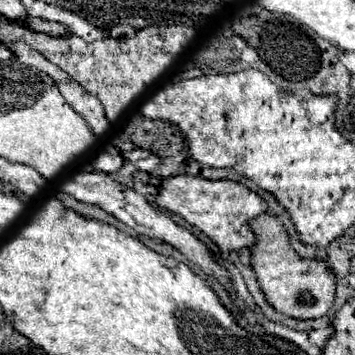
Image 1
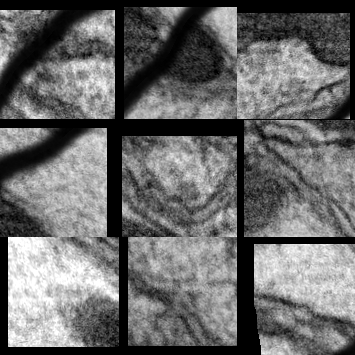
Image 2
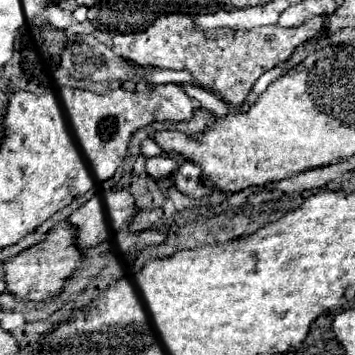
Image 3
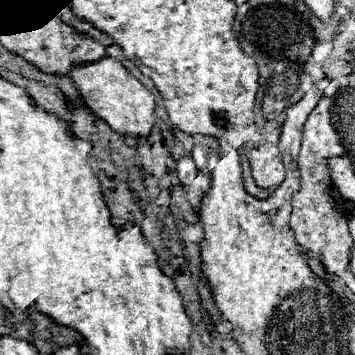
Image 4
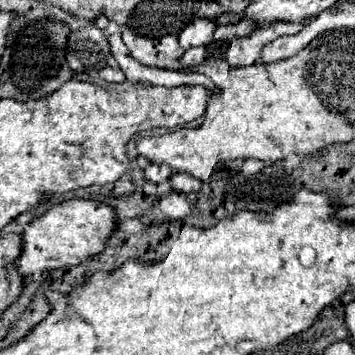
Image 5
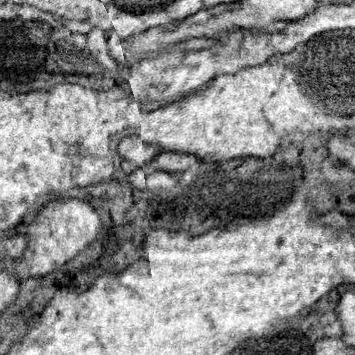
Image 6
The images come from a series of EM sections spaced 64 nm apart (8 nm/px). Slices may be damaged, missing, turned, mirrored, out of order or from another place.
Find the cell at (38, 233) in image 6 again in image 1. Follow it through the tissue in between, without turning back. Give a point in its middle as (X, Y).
(223, 210)

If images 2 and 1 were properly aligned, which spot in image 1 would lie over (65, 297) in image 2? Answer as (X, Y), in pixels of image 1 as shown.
(179, 311)

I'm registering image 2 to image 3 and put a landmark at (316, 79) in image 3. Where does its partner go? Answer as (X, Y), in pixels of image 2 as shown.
(276, 199)

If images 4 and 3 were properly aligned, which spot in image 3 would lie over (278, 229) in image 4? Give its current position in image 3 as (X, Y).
(236, 100)

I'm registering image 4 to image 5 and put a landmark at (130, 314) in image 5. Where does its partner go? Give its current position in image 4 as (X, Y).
(48, 158)

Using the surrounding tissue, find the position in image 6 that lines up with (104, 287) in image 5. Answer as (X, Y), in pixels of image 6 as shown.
(106, 297)

